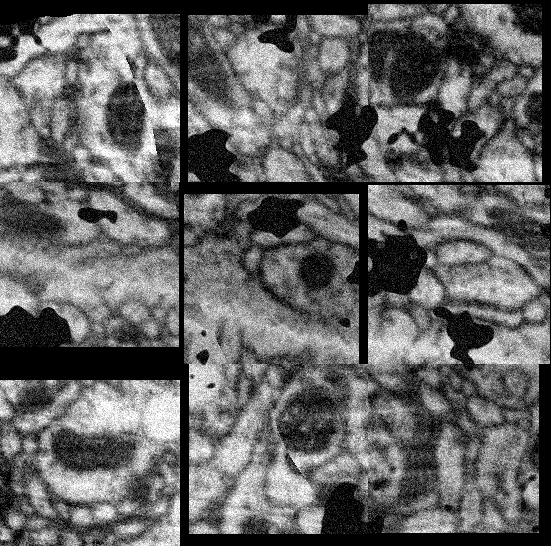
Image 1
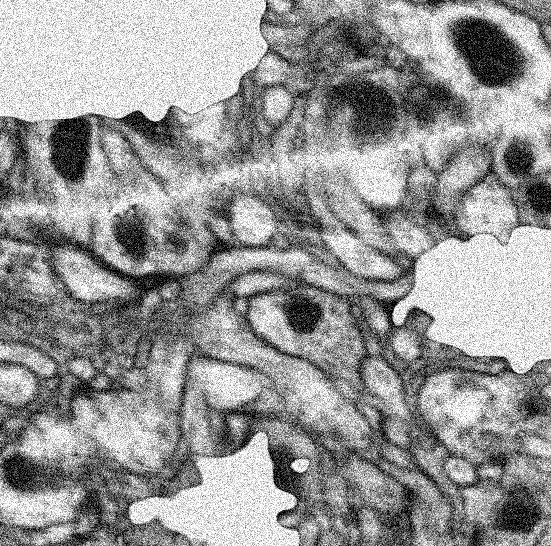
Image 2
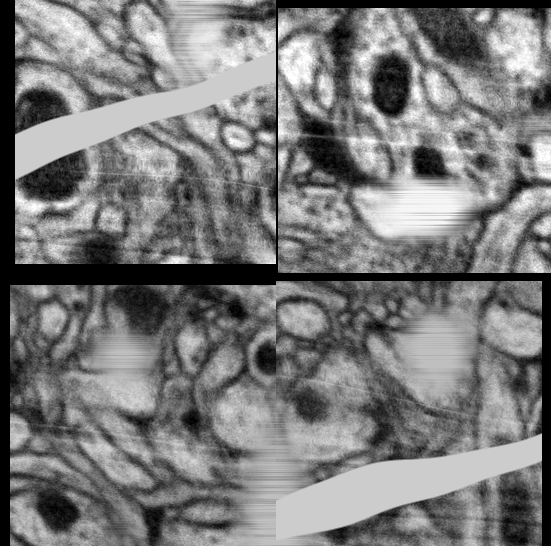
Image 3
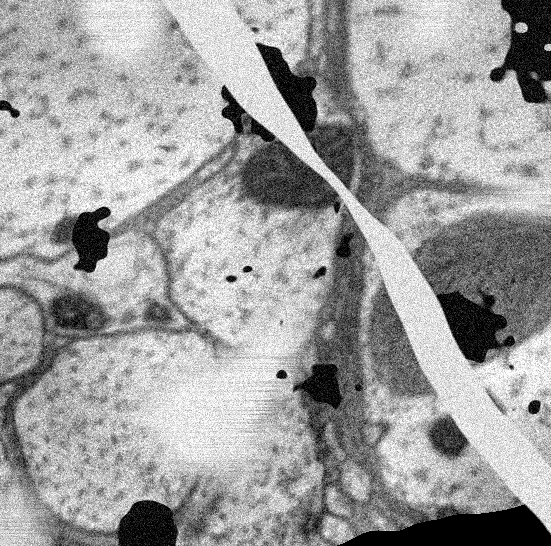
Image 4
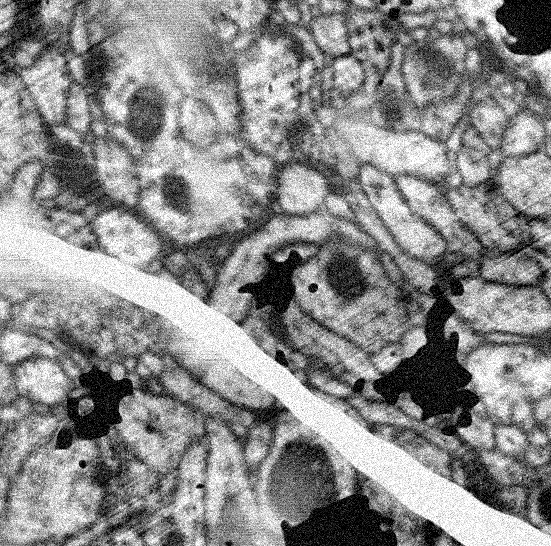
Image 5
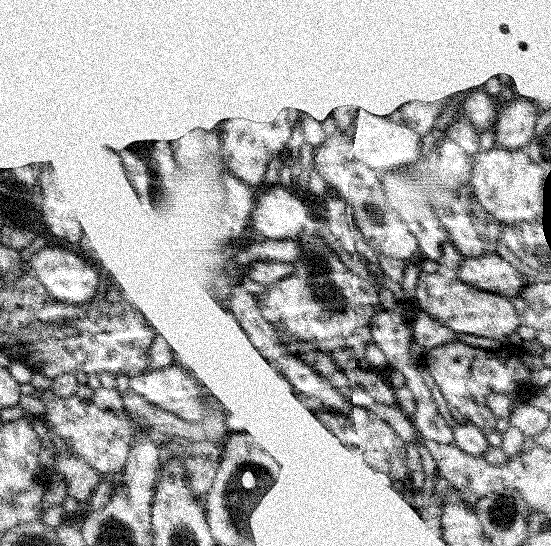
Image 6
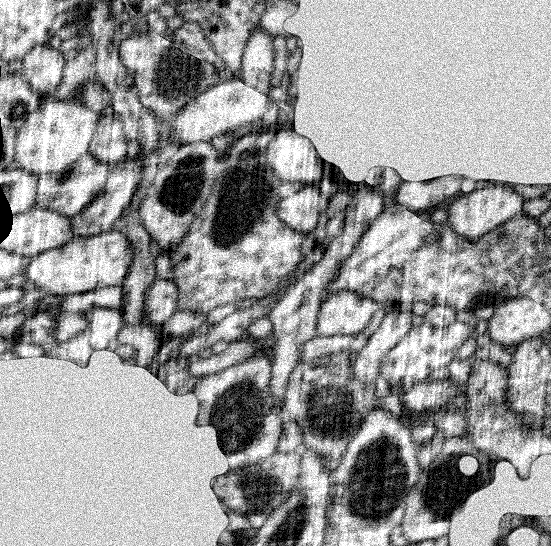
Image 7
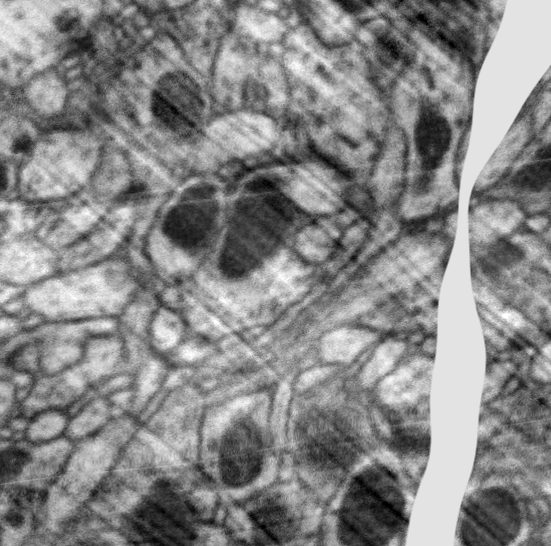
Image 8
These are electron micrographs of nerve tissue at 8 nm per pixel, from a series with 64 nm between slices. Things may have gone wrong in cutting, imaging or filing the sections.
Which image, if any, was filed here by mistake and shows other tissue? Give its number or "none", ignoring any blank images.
4

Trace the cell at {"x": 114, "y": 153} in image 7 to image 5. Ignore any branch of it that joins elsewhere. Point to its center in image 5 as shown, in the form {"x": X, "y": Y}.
{"x": 473, "y": 165}

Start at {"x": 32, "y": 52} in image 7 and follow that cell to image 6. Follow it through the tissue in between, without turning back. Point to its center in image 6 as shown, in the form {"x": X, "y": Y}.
{"x": 516, "y": 122}

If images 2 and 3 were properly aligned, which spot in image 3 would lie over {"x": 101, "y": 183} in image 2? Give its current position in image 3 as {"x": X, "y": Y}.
{"x": 421, "y": 116}

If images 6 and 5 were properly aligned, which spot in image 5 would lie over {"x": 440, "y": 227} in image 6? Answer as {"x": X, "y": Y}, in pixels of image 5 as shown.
{"x": 468, "y": 228}

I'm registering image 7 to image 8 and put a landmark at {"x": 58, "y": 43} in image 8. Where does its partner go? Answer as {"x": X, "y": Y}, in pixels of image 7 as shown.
{"x": 53, "y": 13}

